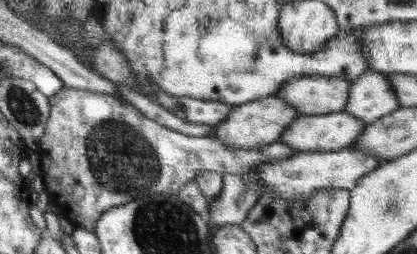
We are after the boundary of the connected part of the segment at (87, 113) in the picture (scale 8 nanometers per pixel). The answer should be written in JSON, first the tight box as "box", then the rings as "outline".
{"box":[39,88,299,232],"outline":[[[61,88],[55,95],[49,96],[50,114],[47,118],[44,134],[40,139],[39,152],[42,154],[40,158],[41,179],[43,180],[44,191],[49,195],[50,205],[58,212],[61,213],[74,228],[81,228],[87,231],[94,232],[97,221],[102,217],[103,212],[109,209],[119,207],[142,199],[143,197],[150,197],[155,194],[175,194],[178,193],[183,185],[194,180],[194,177],[202,171],[216,171],[222,174],[247,174],[253,166],[258,166],[263,162],[269,160],[285,159],[292,156],[299,151],[285,145],[282,141],[274,141],[269,145],[263,146],[261,149],[237,149],[232,145],[225,145],[222,141],[214,139],[213,137],[193,137],[173,131],[148,117],[145,117],[136,107],[133,107],[129,102],[124,102],[119,98],[104,93],[92,92],[84,89],[75,88]]]}

